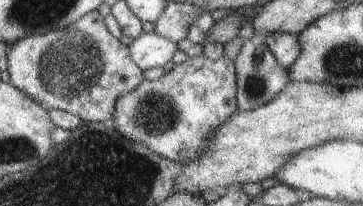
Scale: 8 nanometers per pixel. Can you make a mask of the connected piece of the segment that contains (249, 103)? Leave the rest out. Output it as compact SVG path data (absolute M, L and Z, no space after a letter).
M261 35L244 39L240 52L233 62L236 74L234 99L240 111L253 110L266 105L289 81L288 70L276 63Z

